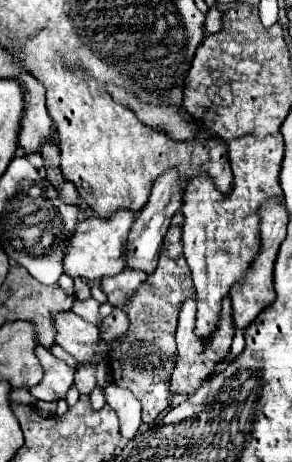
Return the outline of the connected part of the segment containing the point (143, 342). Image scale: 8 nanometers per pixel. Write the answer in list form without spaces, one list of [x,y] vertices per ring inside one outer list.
[[[177,213],[171,219],[167,235],[163,239],[163,247],[159,253],[157,269],[147,275],[145,283],[135,291],[131,301],[125,307],[129,315],[129,329],[125,331],[123,341],[109,351],[109,367],[113,375],[113,383],[119,387],[127,387],[141,401],[143,407],[143,423],[153,423],[173,399],[173,391],[169,387],[171,373],[175,367],[175,325],[179,317],[179,309],[187,297],[195,293],[191,281],[191,269],[183,255],[183,213]]]

